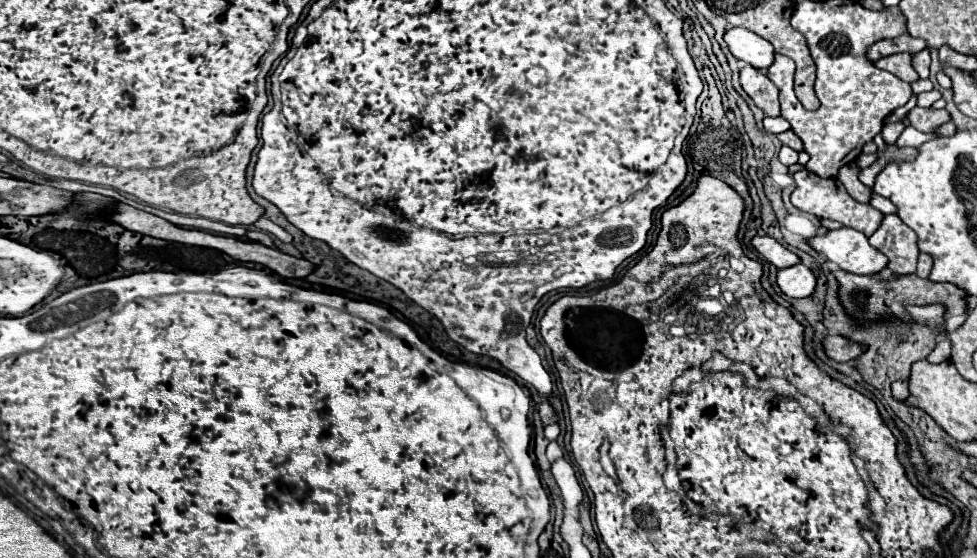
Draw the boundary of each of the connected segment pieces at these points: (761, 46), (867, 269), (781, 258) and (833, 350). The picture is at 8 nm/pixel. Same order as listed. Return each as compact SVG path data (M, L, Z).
M742 27L728 29L724 41L736 59L746 61L756 69L768 69L774 63L774 47L752 31L746 31Z
M850 227L828 231L824 237L814 237L810 241L810 245L818 253L822 253L828 261L836 263L840 269L850 271L850 273L856 273L856 275L876 275L882 269L886 269L886 257L882 253L878 253L878 249L874 249L868 243L868 237L864 233L860 233L856 229L850 229Z
M756 235L752 239L752 245L756 247L756 251L772 265L776 265L778 269L786 269L786 267L792 267L796 263L800 263L800 257L796 253L792 253L790 249L786 249L782 243L778 243L774 237L760 237Z
M828 335L824 341L824 349L826 355L832 357L834 361L854 361L858 355L866 351L866 345L854 343L842 335Z

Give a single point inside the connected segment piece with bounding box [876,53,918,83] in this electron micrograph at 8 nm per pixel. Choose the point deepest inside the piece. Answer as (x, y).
(900, 65)

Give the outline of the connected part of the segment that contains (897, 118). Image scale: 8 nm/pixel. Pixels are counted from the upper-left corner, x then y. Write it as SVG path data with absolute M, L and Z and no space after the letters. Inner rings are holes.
M912 94L908 103L899 109L896 109L890 114L884 121L884 124L901 122L902 119L908 114L908 112L917 105L917 95Z

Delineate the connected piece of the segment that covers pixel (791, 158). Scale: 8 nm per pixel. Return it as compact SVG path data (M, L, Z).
M782 145L780 151L778 151L778 159L788 167L792 163L798 163L798 153L794 149L790 149L788 145Z

